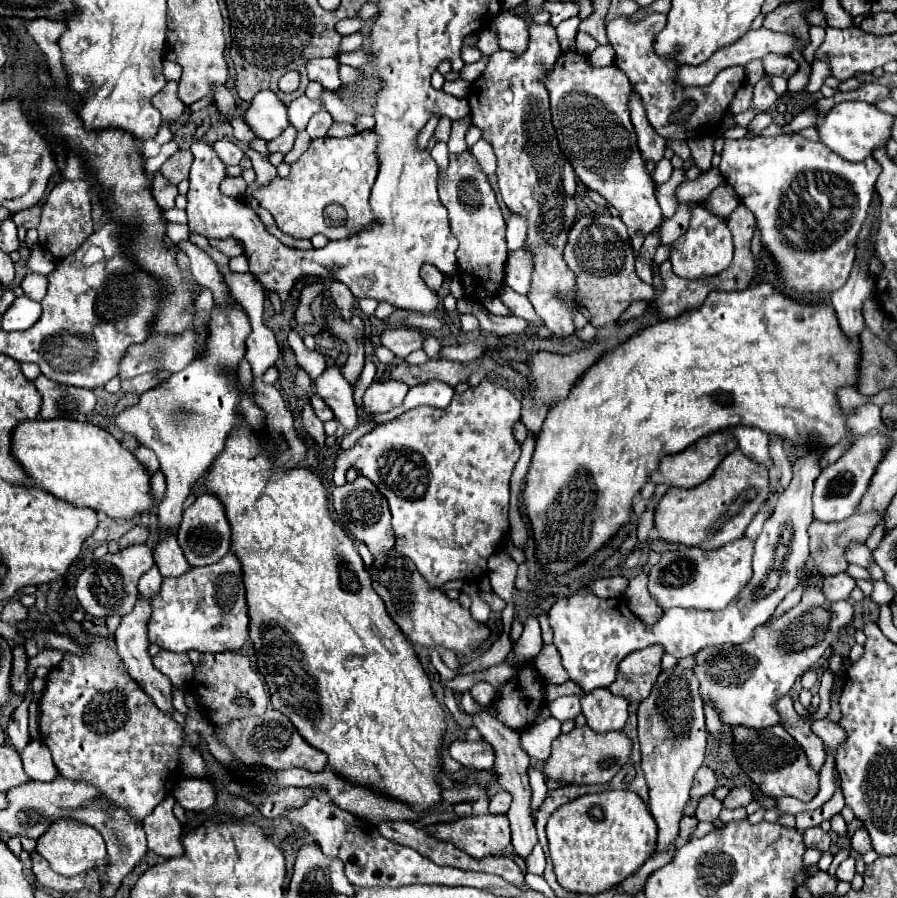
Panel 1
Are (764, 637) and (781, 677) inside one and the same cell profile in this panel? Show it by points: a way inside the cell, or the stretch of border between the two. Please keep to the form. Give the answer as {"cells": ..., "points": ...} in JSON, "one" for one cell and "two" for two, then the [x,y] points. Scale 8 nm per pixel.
{"cells":"one","points":[[767,657]]}

